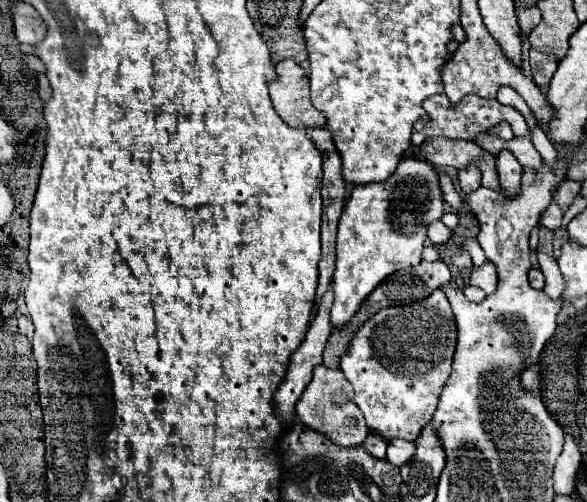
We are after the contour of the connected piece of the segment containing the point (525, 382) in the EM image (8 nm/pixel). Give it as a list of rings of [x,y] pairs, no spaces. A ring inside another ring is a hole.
[[[538,366],[526,368],[526,370],[520,374],[520,382],[522,382],[522,388],[524,388],[524,390],[540,392],[540,370],[538,370]]]

